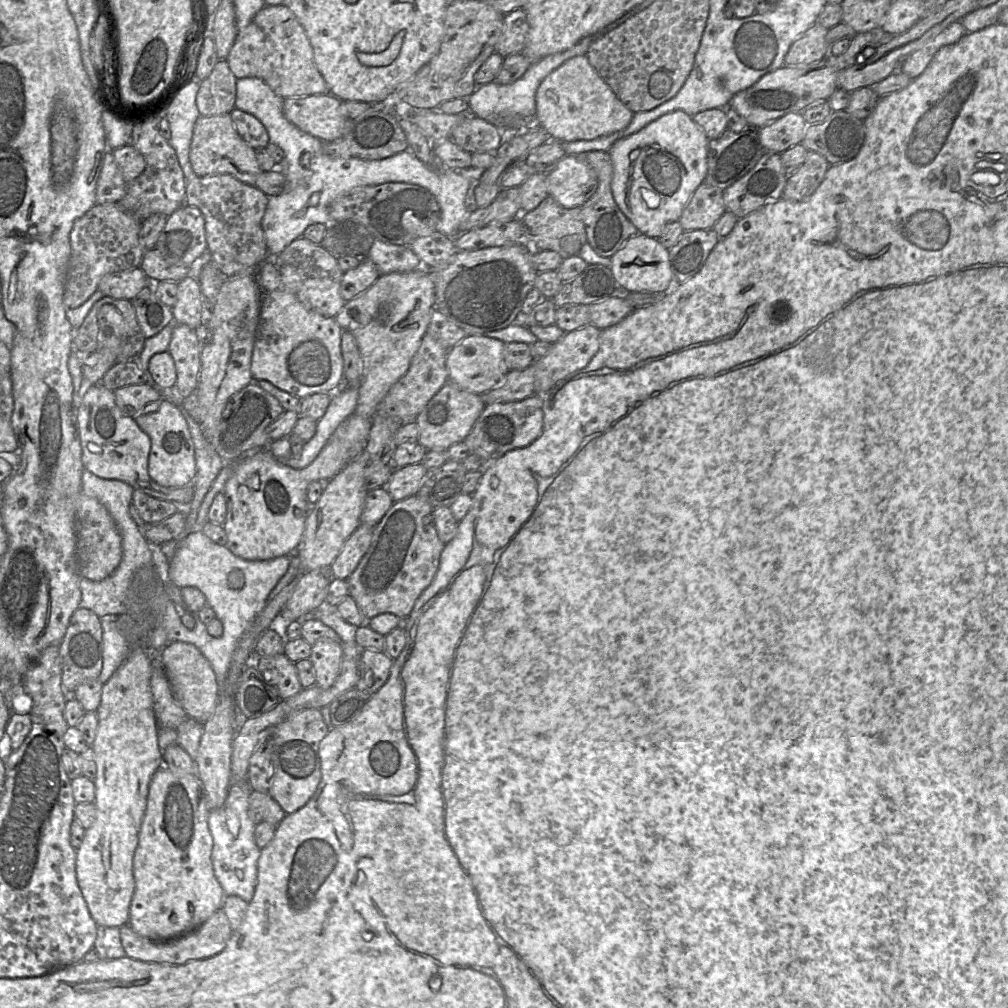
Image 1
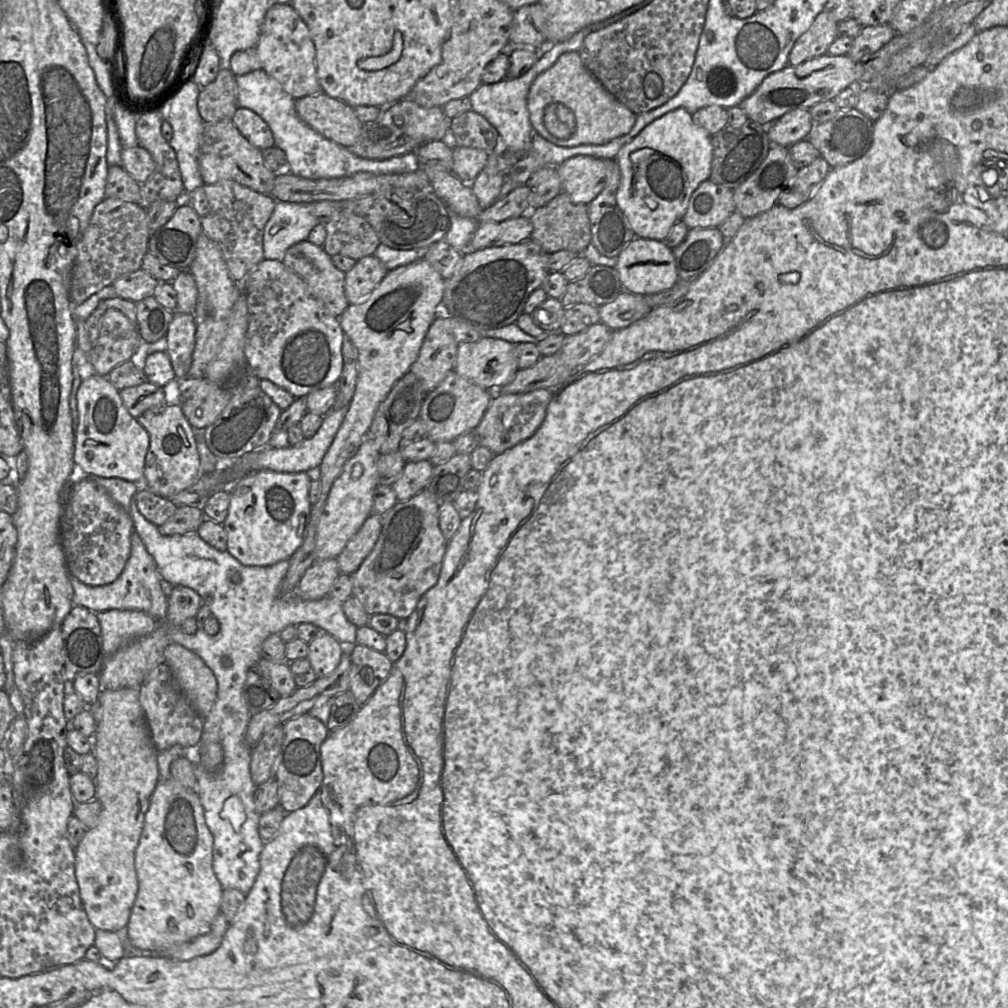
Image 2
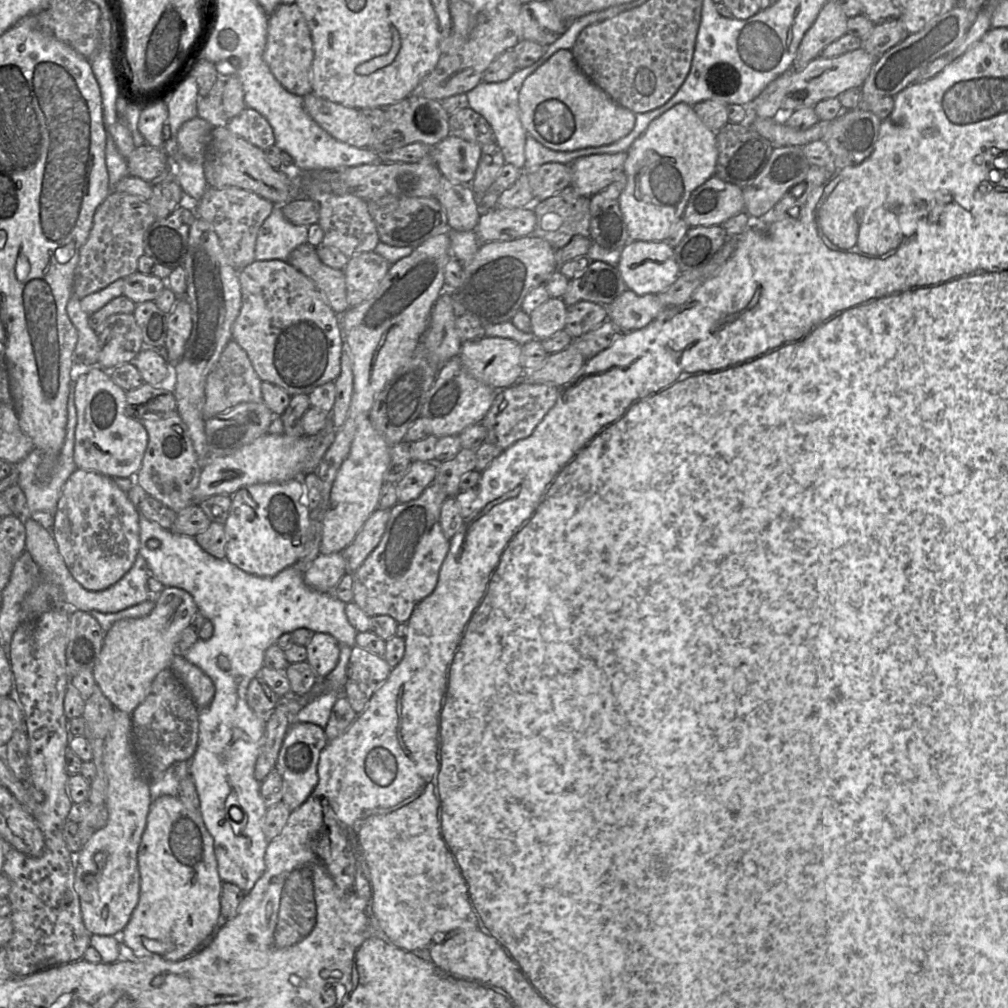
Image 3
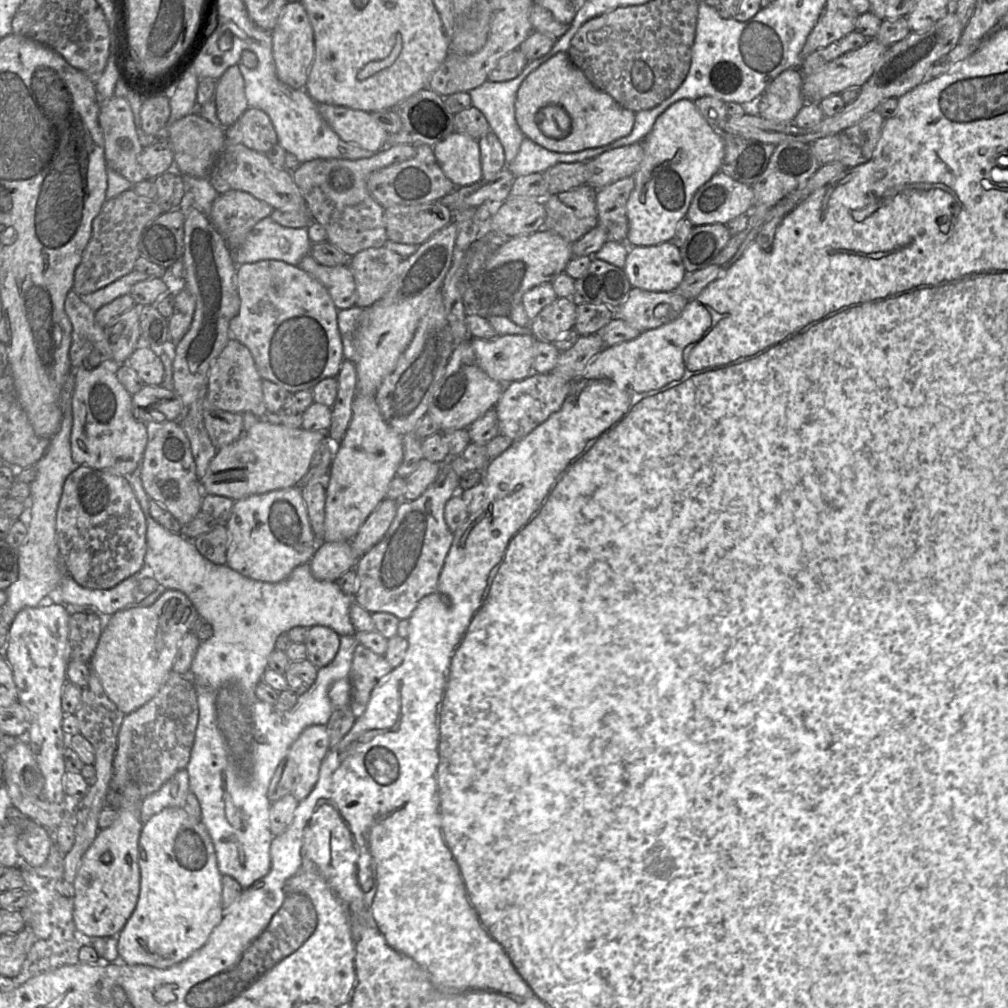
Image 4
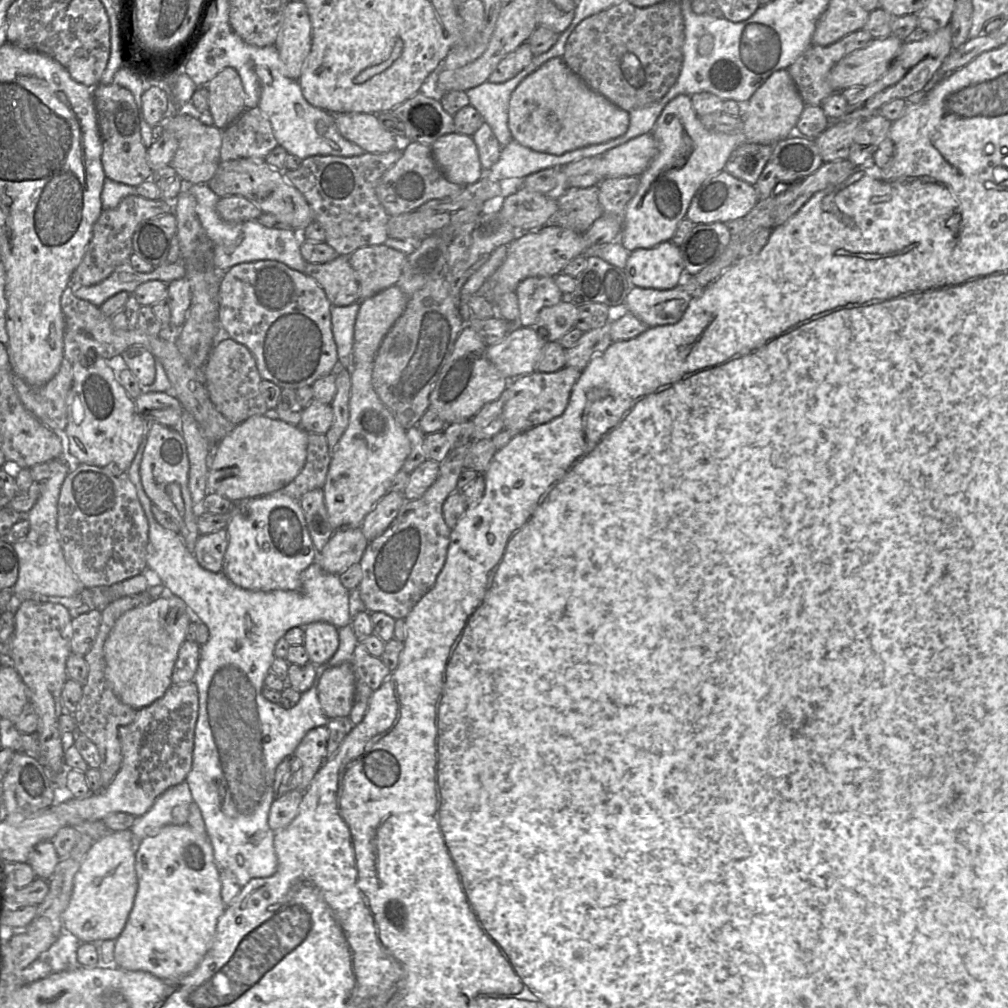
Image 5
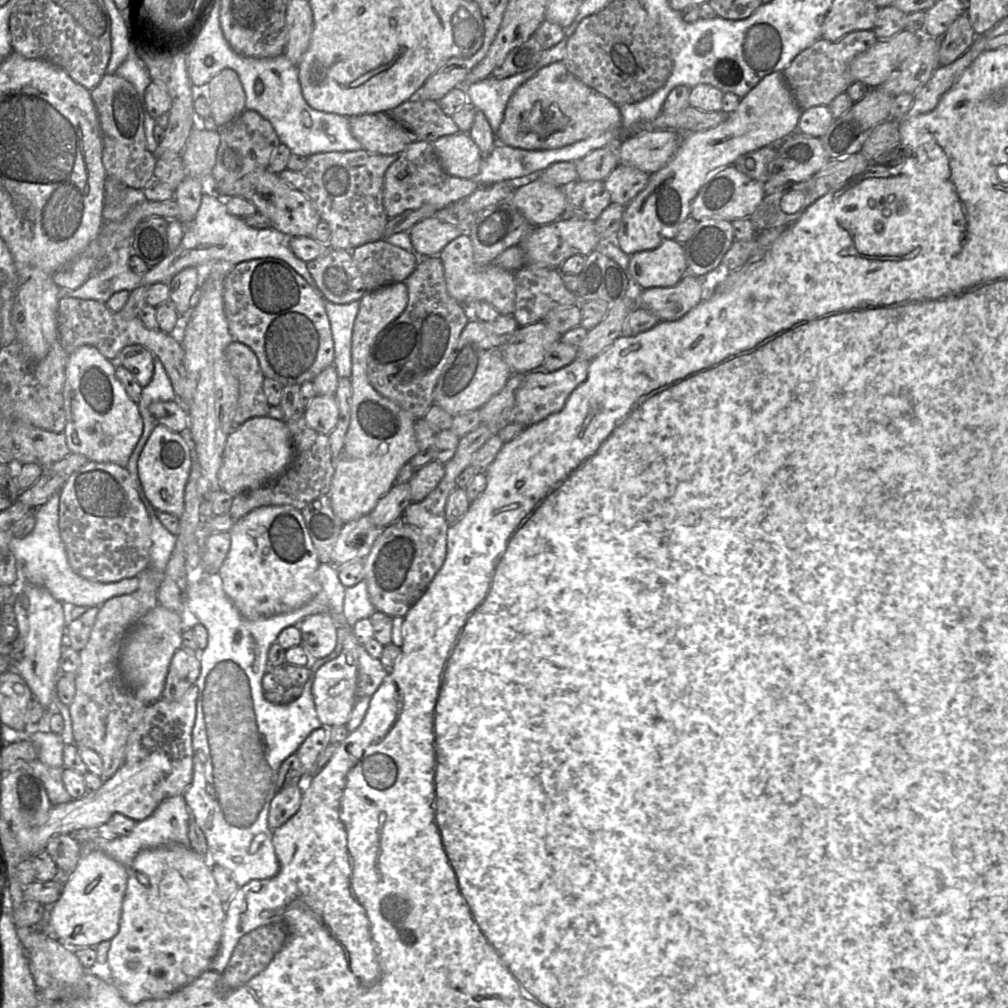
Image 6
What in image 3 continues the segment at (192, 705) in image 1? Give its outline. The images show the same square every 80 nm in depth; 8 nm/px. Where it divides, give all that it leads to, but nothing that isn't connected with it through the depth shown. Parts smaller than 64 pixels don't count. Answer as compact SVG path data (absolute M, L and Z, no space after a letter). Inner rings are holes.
M180 653L174 655L170 668L185 685L199 709L210 705L215 695L215 685L208 675Z

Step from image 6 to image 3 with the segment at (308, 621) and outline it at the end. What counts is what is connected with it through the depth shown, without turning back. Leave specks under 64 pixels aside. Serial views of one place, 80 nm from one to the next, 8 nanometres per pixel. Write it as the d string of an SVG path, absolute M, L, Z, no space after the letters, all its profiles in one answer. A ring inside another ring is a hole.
M316 632L306 648L306 661L316 672L319 682L338 664L341 644L328 633Z

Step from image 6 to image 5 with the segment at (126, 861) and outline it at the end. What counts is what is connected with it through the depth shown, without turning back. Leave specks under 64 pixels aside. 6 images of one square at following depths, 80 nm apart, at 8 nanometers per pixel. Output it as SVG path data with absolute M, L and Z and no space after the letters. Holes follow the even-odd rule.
M185 781L167 789L153 806L135 818L131 831L138 840L156 835L164 826L188 823L193 797Z

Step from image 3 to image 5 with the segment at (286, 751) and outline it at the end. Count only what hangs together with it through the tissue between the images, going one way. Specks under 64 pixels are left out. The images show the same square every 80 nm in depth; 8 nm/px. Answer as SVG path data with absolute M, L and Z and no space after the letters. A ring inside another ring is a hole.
M326 726L311 729L302 739L294 755L301 762L300 784L295 790L306 790L326 759L329 731Z

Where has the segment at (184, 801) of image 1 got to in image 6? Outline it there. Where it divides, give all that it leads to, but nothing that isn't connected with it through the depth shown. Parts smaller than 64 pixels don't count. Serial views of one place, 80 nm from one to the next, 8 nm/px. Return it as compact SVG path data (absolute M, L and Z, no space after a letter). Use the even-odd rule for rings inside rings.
M171 844L155 848L141 850L134 858L128 868L128 880L125 896L122 905L122 913L118 933L111 939L110 949L108 951L106 971L102 970L101 974L107 978L120 992L123 999L129 1004L139 1004L150 999L162 999L170 996L175 991L190 984L198 978L216 957L223 934L225 920L225 906L219 896L217 884L211 870L212 862L210 858L205 858L196 853L189 846L181 844Z

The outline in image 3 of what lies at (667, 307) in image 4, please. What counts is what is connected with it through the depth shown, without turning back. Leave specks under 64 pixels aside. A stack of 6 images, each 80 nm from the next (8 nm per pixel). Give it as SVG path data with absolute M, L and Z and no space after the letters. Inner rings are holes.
M631 290L624 291L606 306L608 319L623 333L642 329L655 320L666 306L658 295L637 295Z

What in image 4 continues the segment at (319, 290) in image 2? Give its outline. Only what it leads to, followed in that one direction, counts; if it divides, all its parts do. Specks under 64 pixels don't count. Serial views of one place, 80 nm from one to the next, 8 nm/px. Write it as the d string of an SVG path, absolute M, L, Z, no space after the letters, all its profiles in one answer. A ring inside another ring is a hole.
M307 254L298 266L327 289L338 310L344 310L356 304L356 284L348 265L324 266Z

